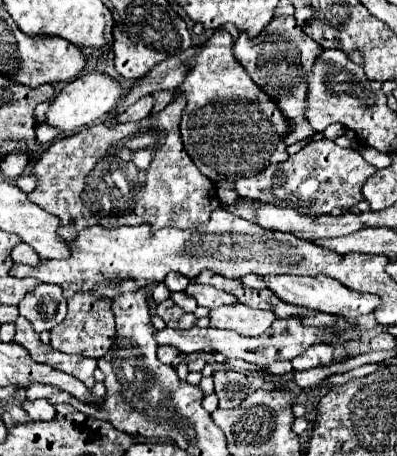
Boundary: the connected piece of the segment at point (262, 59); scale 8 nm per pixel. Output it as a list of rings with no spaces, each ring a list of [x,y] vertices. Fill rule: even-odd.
[[[292,16],[288,18],[274,18],[270,28],[266,28],[254,40],[248,34],[240,34],[234,46],[236,60],[246,68],[252,80],[266,90],[282,108],[286,118],[294,124],[294,130],[288,134],[286,144],[294,144],[306,136],[312,136],[314,130],[304,120],[304,96],[306,96],[306,76],[314,64],[314,58],[320,54],[322,46],[308,38],[302,28],[296,24]]]

